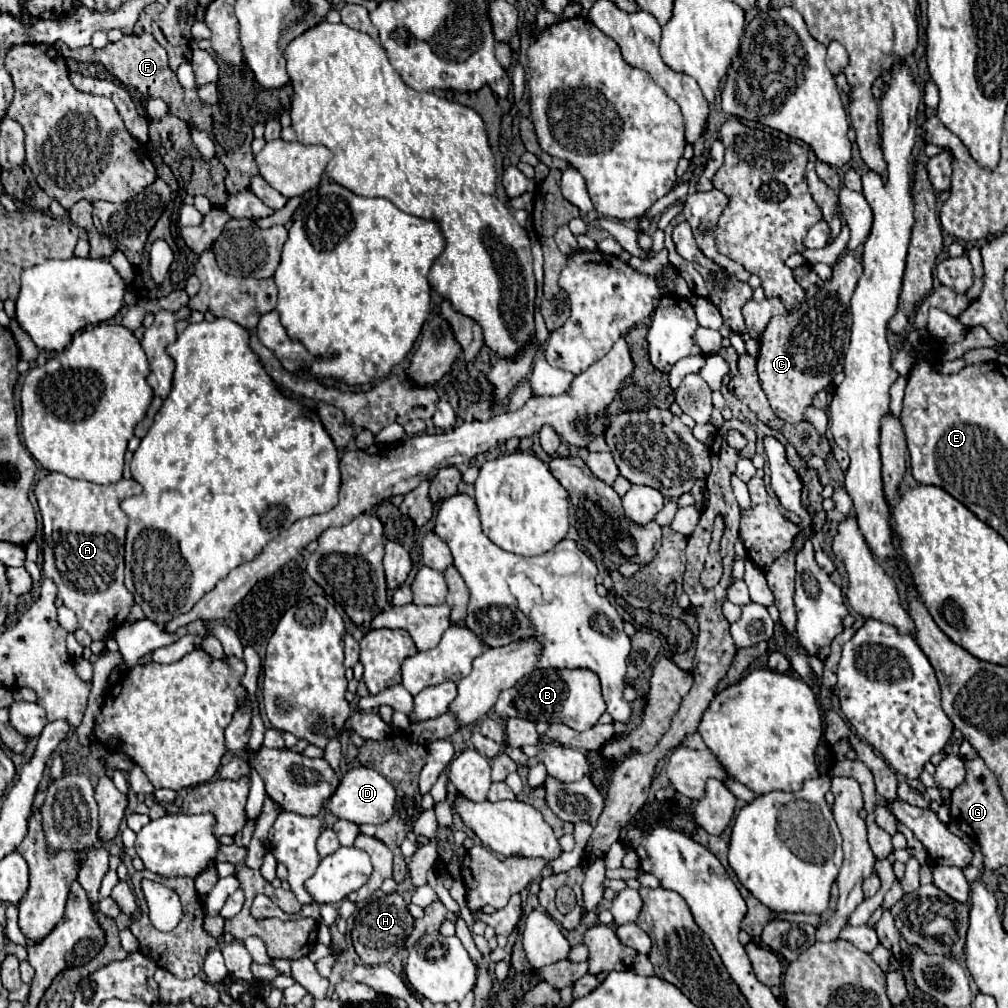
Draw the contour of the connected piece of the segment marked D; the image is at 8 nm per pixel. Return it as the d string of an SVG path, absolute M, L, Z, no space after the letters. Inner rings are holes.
M356 767L352 771L348 771L342 781L340 787L336 789L336 793L330 797L328 801L328 809L338 817L338 819L346 819L352 821L356 825L378 825L388 821L388 817L392 817L392 809L396 803L396 789L392 787L390 781L386 781L378 771L368 769L368 767Z

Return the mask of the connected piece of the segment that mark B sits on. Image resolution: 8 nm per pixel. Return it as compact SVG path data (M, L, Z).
M536 669L512 689L502 691L494 709L500 719L520 717L532 723L542 721L552 725L556 723L556 717L558 717L558 721L568 725L570 729L588 731L592 725L598 723L600 715L606 711L606 703L604 703L596 673L588 669L574 669L574 671L566 669L566 677L558 669Z

